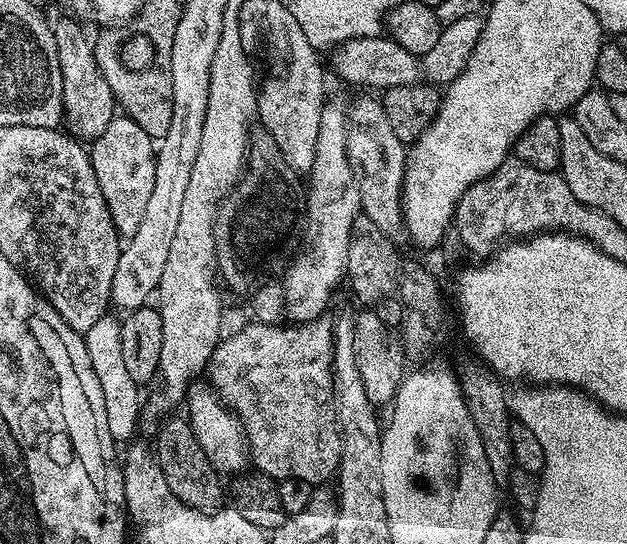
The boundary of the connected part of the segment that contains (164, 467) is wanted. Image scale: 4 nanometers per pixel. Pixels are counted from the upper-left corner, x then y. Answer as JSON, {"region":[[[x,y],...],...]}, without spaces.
{"region":[[[166,417],[160,423],[162,426],[161,431],[157,434],[157,450],[155,446],[155,461],[167,480],[167,488],[176,498],[183,500],[183,504],[187,504],[191,508],[206,512],[218,509],[222,505],[222,479],[199,448],[188,421],[184,417],[168,418]]]}

